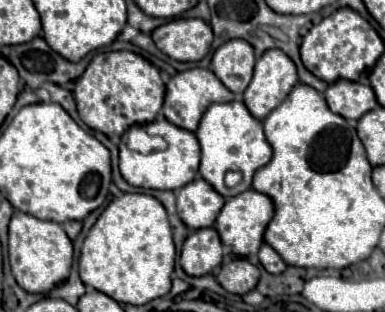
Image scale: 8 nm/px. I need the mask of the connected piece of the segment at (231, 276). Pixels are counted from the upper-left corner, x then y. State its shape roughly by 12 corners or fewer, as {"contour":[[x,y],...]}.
{"contour":[[243,258],[221,266],[217,282],[231,294],[247,294],[259,268]]}

